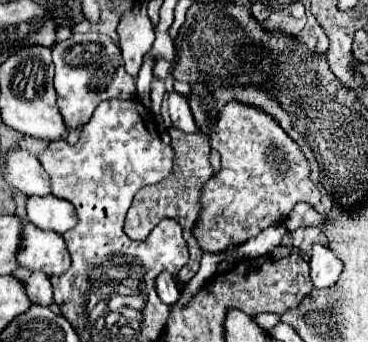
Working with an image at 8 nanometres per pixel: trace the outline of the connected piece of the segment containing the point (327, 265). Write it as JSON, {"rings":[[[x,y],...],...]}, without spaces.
{"rings":[[[312,245],[312,257],[310,257],[310,275],[316,289],[328,289],[332,287],[342,273],[340,259],[330,253],[324,245]]]}

